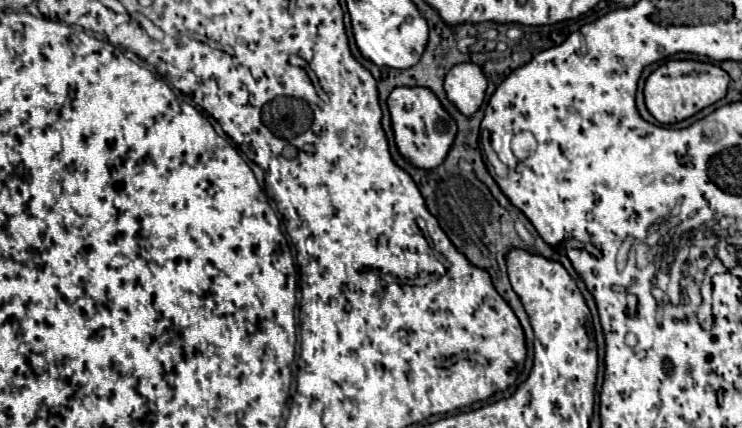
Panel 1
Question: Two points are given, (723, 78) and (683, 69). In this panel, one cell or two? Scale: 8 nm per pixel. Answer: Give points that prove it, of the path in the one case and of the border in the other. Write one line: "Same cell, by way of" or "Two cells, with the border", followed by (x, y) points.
Same cell, by way of (713, 70)

